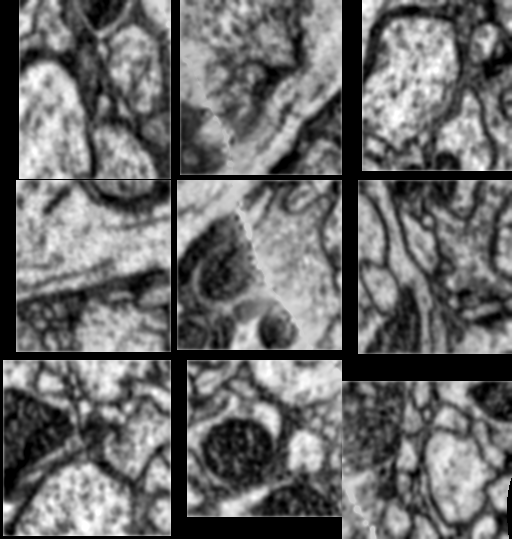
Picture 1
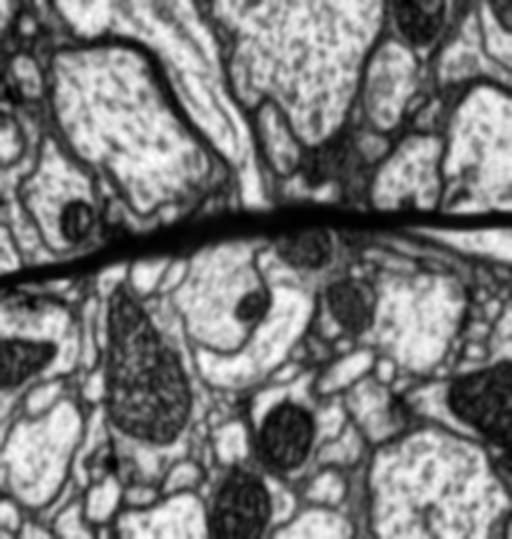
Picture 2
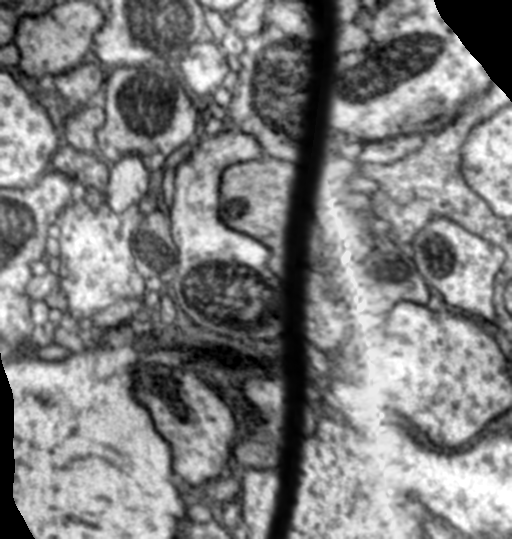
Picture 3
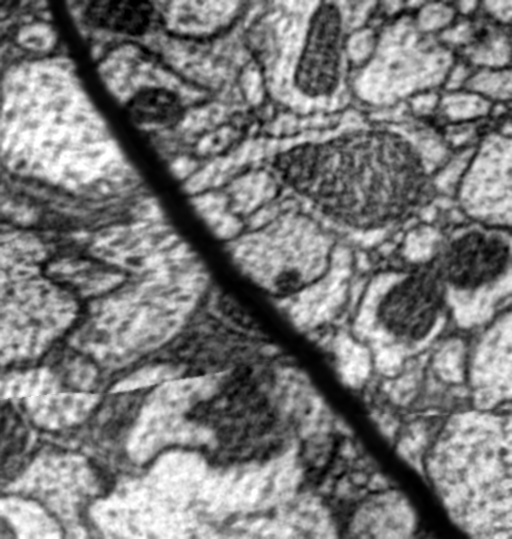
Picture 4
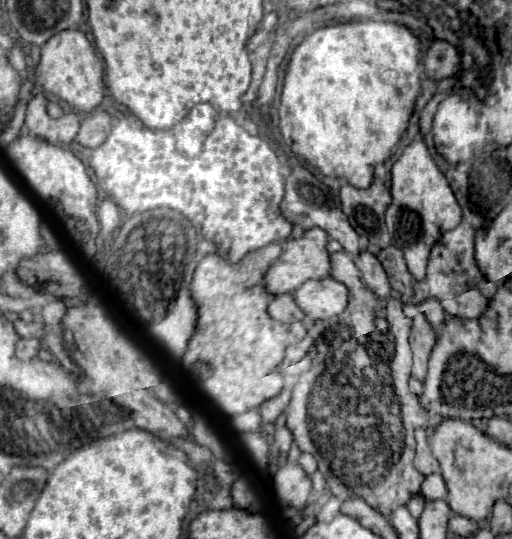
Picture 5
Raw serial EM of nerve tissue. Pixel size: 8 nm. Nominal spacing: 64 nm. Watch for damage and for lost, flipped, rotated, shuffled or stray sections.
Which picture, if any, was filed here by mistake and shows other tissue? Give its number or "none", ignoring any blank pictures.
none

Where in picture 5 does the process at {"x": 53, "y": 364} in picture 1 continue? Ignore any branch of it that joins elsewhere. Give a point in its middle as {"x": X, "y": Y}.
{"x": 27, "y": 349}

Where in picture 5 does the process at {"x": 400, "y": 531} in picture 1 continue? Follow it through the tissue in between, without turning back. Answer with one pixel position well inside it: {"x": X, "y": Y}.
{"x": 433, "y": 524}

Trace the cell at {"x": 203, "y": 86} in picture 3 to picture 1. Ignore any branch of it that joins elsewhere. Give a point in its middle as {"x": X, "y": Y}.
{"x": 307, "y": 454}

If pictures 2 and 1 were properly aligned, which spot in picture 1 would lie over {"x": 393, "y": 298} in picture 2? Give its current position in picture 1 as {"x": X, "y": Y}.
{"x": 151, "y": 335}

